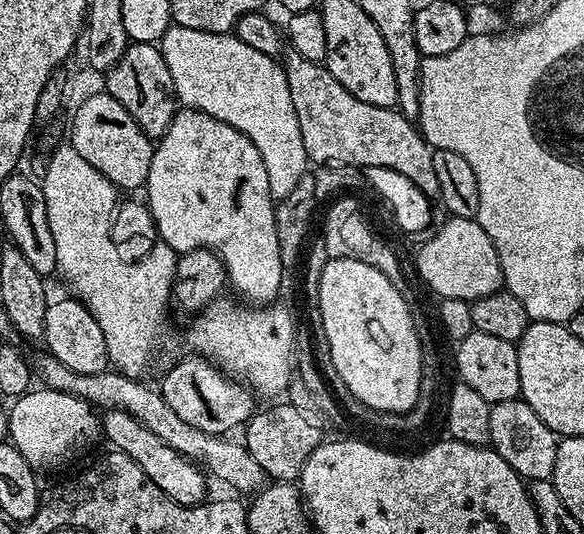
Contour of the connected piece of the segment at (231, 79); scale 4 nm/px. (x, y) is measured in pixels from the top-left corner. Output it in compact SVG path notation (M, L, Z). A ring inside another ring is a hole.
M172 25L159 46L163 61L167 61L167 69L171 69L171 81L178 100L193 99L192 110L207 113L242 131L259 149L263 165L267 165L267 181L274 200L286 200L307 172L310 161L307 149L303 149L303 133L299 133L299 117L295 117L295 105L291 101L291 89L287 89L284 66L274 56L251 49L251 45L239 41L233 33L220 35Z

